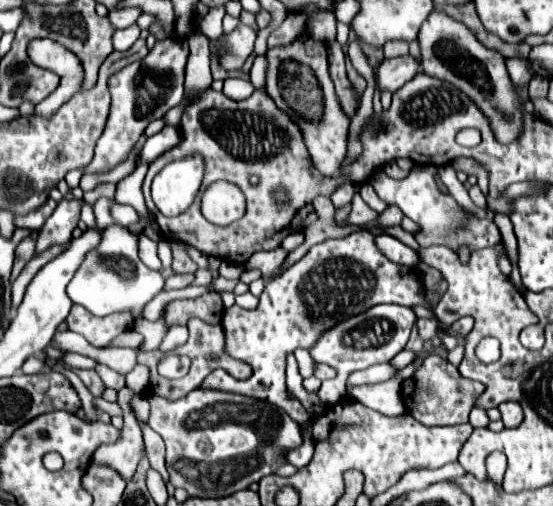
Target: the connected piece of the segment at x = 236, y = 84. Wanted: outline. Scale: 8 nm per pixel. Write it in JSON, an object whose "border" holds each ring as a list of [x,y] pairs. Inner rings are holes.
{"border":[[[226,79],[224,81],[224,95],[234,101],[248,99],[252,93],[254,93],[254,85],[246,79]]]}

